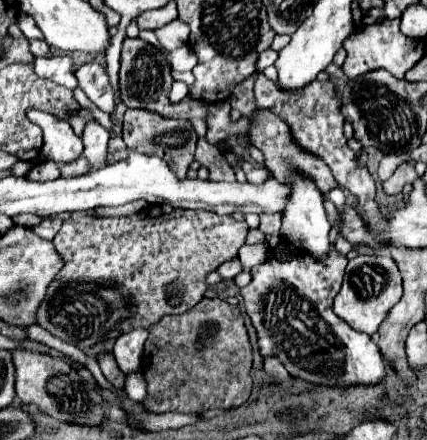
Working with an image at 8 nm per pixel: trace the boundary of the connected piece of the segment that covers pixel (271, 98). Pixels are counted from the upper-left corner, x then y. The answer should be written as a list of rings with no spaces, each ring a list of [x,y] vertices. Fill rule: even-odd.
[[[258,73],[256,83],[254,83],[254,93],[256,93],[258,107],[268,107],[276,115],[280,115],[286,123],[290,123],[294,139],[306,151],[324,159],[324,163],[330,167],[336,183],[358,197],[362,219],[366,219],[366,223],[370,223],[370,227],[382,227],[382,223],[386,223],[386,219],[374,201],[374,193],[376,193],[374,179],[366,167],[356,165],[356,153],[350,151],[346,145],[346,137],[342,131],[344,119],[340,113],[340,103],[334,93],[334,85],[330,81],[324,81],[324,83],[314,81],[314,83],[310,83],[310,87],[302,87],[302,91],[278,91],[274,81],[270,81],[264,73]]]

